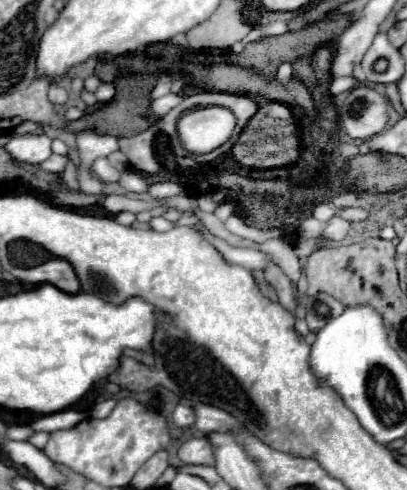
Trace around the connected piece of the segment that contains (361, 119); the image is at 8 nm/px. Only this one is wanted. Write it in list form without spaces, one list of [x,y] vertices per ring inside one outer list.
[[[358,87],[336,95],[338,121],[352,139],[368,139],[380,133],[388,121],[388,99],[370,89]]]

